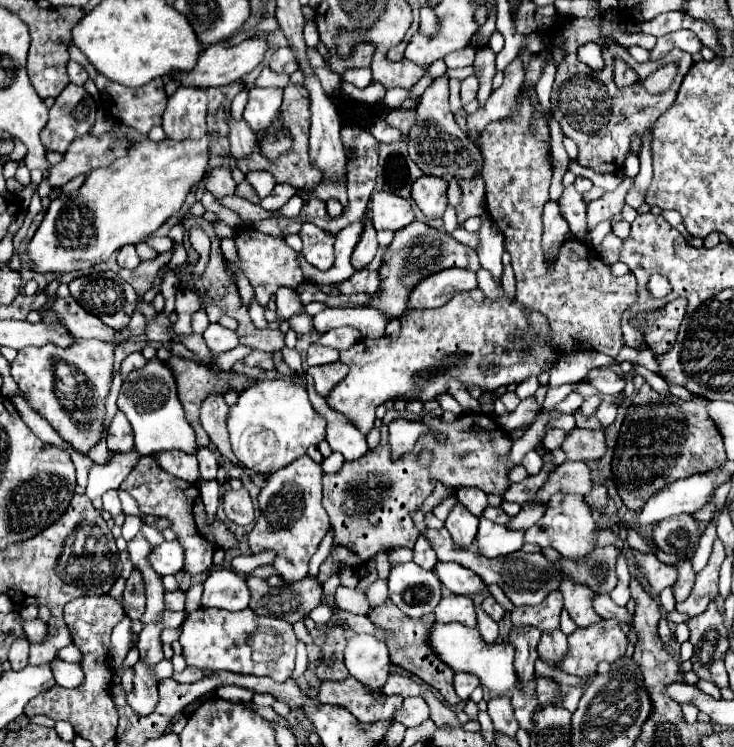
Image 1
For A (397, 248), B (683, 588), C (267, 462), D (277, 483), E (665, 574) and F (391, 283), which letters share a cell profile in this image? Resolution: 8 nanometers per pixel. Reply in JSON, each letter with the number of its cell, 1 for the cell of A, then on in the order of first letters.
{"A":1,"B":2,"C":3,"D":4,"E":5,"F":1}

